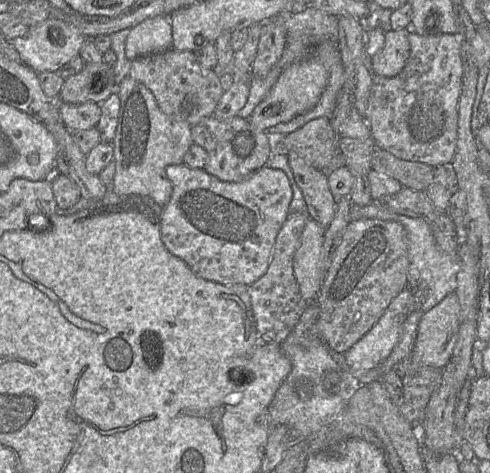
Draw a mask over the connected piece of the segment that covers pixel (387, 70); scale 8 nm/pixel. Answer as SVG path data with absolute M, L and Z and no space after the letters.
M407 28L390 30L385 33L383 48L372 57L372 71L384 77L394 77L399 74L410 54Z

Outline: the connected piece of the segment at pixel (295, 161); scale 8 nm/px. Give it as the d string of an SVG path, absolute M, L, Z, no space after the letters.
M286 150L285 152L295 181L304 195L310 218L326 229L333 220L337 207L327 176L306 162L295 151Z

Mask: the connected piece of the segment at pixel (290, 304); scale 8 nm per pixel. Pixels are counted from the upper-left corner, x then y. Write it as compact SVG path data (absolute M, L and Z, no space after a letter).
M289 213L276 237L266 273L249 286L251 309L259 334L264 342L276 343L280 347L298 323L307 304L301 296L293 269L294 254L307 219L306 213Z

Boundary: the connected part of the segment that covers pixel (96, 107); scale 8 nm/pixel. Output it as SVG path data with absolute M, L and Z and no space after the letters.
M56 101L60 117L70 131L88 130L97 126L101 117L101 104L68 104Z

